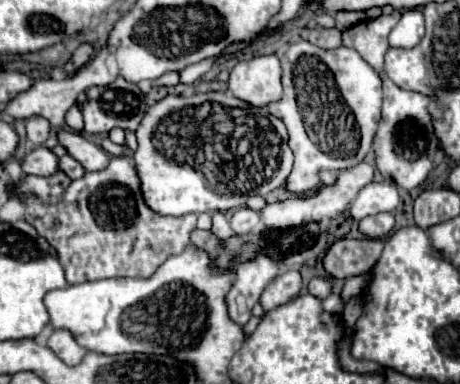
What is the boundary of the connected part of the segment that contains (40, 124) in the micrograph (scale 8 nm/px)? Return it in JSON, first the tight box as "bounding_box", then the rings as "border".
{"bounding_box":[24,116,50,144],"border":[[[32,116],[32,118],[28,118],[28,120],[24,122],[24,126],[26,126],[26,136],[28,136],[28,140],[32,140],[34,144],[44,144],[44,142],[46,142],[46,138],[48,138],[48,134],[50,134],[50,124],[48,124],[46,118],[42,118],[42,116]]]}

